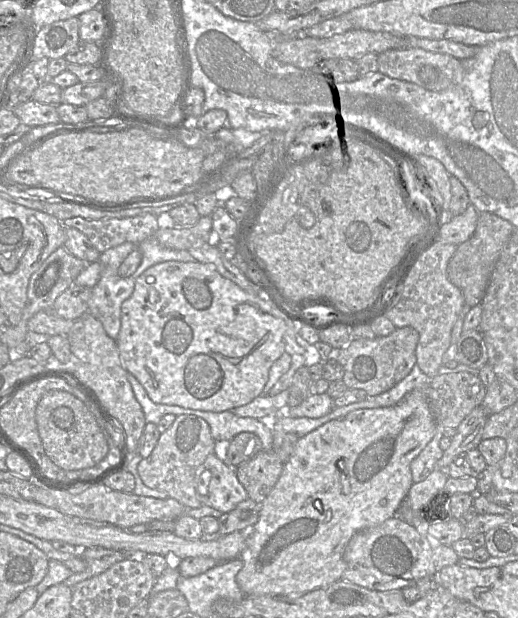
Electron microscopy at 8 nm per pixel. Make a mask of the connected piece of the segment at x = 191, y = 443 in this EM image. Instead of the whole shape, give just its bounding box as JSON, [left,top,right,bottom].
[138,415,215,508]

